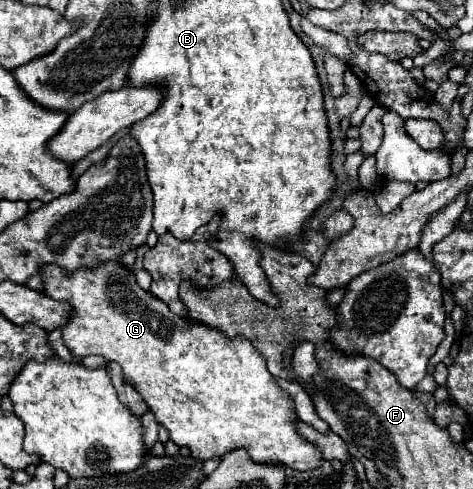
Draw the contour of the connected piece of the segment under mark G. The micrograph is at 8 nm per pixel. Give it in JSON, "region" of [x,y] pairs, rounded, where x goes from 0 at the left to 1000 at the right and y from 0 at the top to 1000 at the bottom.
{"region":[[[226,536],[205,552],[163,552],[150,564],[129,560],[121,544],[95,544],[87,564],[95,577],[95,601],[154,626],[150,650],[129,675],[137,708],[167,732],[209,724],[247,740],[260,753],[264,777],[294,798],[332,863],[357,879],[362,900],[374,912],[395,912],[408,937],[433,945],[514,916],[543,949],[590,949],[636,965],[679,953],[679,920],[645,900],[624,875],[632,851],[619,814],[569,765],[560,732],[552,732],[526,695],[480,691],[463,675],[429,663],[404,667],[400,654],[366,642],[349,618],[294,589],[285,569],[273,564],[252,536]]]}

